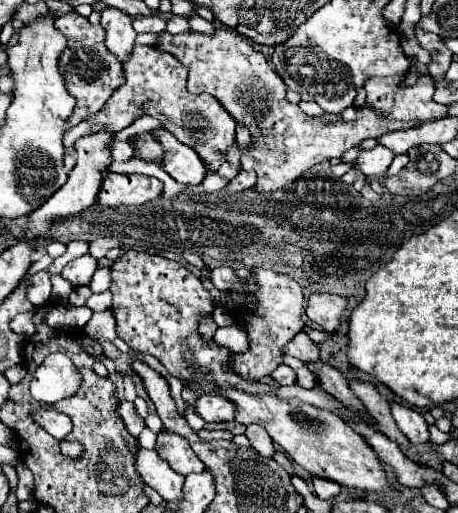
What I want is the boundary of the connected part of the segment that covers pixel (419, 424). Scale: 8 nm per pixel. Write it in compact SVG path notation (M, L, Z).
M389 402L389 404L391 404L391 414L393 414L399 430L409 438L409 442L423 444L429 440L427 422L423 420L423 416L417 410L407 408L399 402Z

